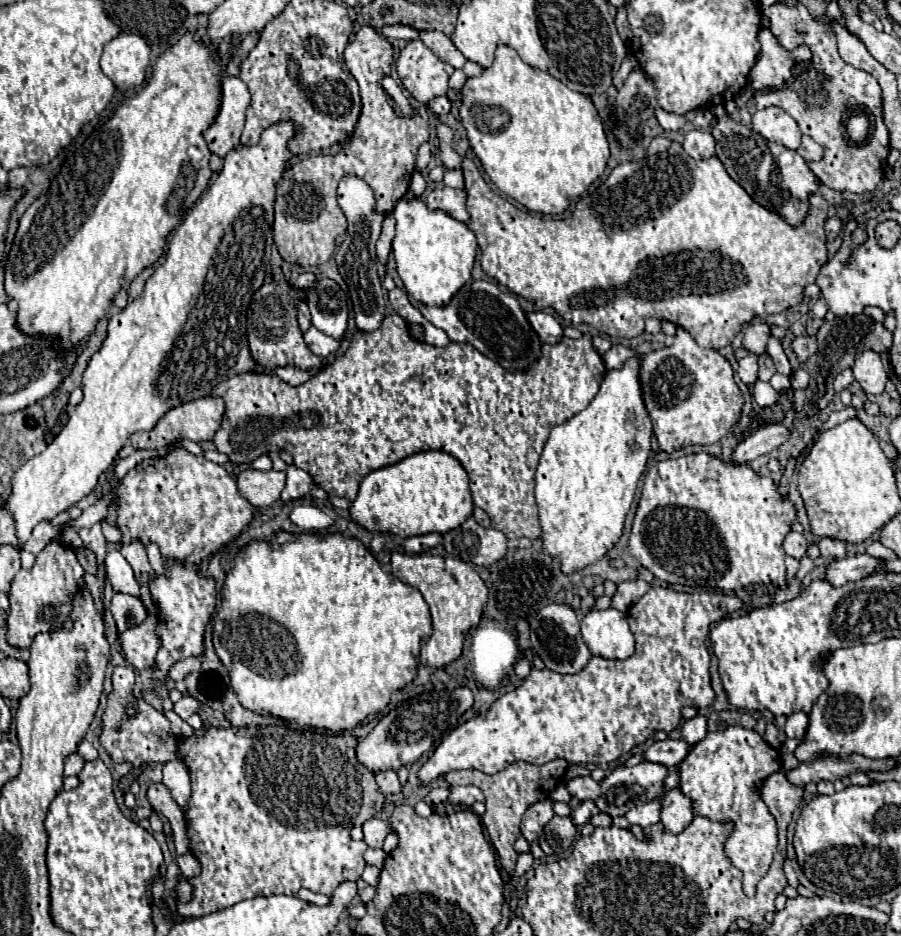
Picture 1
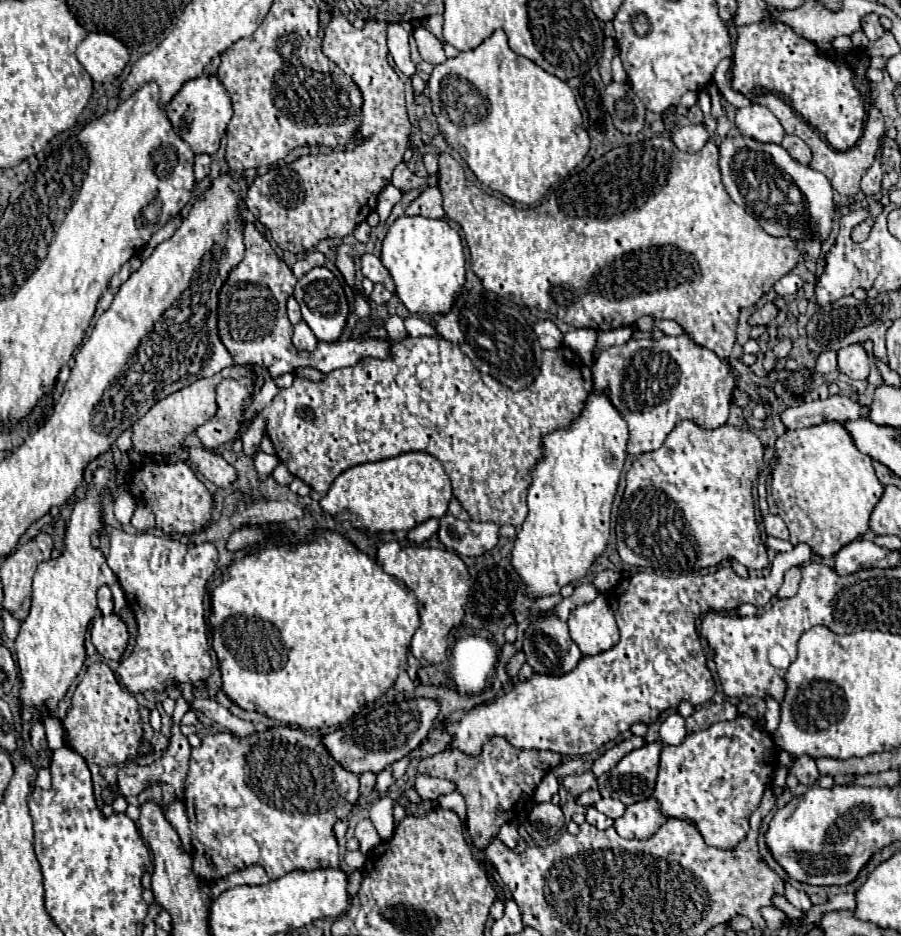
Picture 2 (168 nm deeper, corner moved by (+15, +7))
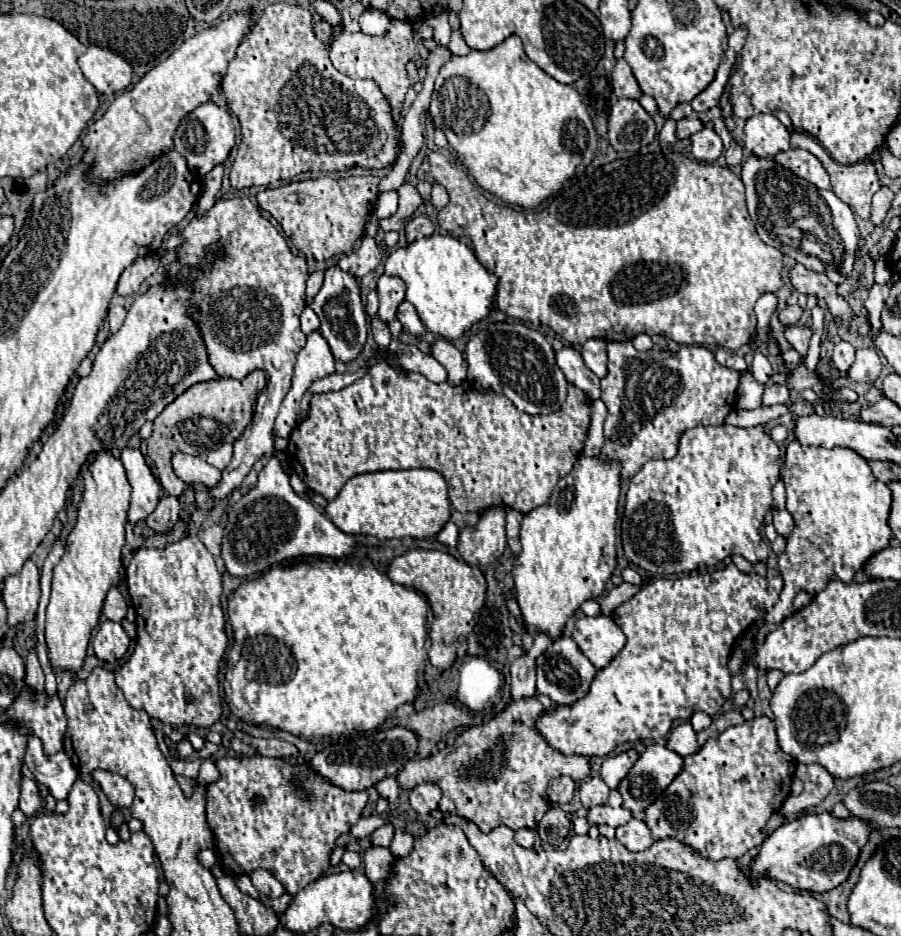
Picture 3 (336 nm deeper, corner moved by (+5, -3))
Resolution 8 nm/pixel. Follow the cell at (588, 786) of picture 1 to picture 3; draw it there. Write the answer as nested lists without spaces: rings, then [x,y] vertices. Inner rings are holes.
[[[591,777],[581,783],[579,787],[579,797],[583,807],[593,807],[593,805],[603,805],[607,803],[609,797],[609,787],[601,777]]]

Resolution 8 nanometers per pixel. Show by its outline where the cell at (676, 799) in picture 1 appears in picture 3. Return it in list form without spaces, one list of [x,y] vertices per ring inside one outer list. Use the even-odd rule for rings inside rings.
[[[633,817],[627,825],[617,827],[617,839],[621,841],[623,847],[627,847],[629,851],[645,851],[653,845],[651,839],[651,831],[647,831],[647,825],[643,823],[643,819]]]

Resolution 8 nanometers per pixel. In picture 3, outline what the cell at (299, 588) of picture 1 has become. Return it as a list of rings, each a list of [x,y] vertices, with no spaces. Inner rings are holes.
[[[343,557],[343,559],[319,559],[317,563],[297,563],[297,565],[273,565],[267,573],[263,573],[255,581],[245,581],[241,587],[229,597],[229,621],[233,627],[233,647],[227,657],[229,669],[239,661],[251,661],[255,663],[257,677],[249,681],[243,689],[243,695],[247,703],[251,705],[251,723],[255,725],[267,725],[273,729],[289,731],[301,739],[315,741],[321,737],[333,737],[333,735],[349,735],[351,731],[371,731],[377,729],[379,725],[385,723],[385,719],[403,703],[413,703],[417,693],[419,693],[419,675],[425,671],[425,659],[427,659],[427,635],[429,635],[429,625],[427,625],[427,613],[429,605],[427,599],[421,597],[417,591],[411,591],[403,585],[393,583],[387,575],[379,573],[369,559],[357,559],[357,557]]]

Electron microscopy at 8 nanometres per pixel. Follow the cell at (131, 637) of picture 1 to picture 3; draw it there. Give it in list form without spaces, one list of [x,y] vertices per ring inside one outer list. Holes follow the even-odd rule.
[[[103,621],[99,625],[99,631],[93,637],[93,649],[97,659],[109,663],[119,661],[127,653],[129,643],[131,643],[129,635],[121,627],[121,623],[115,621]]]

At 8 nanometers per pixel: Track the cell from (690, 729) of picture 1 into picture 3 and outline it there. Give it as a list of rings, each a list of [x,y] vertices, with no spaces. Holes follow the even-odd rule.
[[[679,723],[667,737],[667,749],[679,753],[681,757],[693,755],[699,749],[699,743],[695,739],[695,731],[691,723]]]

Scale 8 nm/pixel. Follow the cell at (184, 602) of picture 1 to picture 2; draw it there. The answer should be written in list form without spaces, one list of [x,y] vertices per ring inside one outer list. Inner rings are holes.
[[[113,527],[111,553],[107,557],[107,563],[111,571],[117,575],[125,591],[127,603],[131,609],[135,609],[133,613],[137,619],[135,647],[129,653],[129,657],[121,661],[117,669],[121,681],[125,683],[125,689],[129,693],[137,693],[137,691],[145,693],[149,689],[163,691],[173,681],[177,681],[179,685],[183,683],[203,685],[203,681],[211,673],[211,657],[209,657],[205,617],[203,617],[203,597],[205,597],[205,585],[213,575],[213,571],[217,569],[217,549],[211,543],[187,547],[177,539],[165,539],[153,533],[127,535],[123,529]]]

